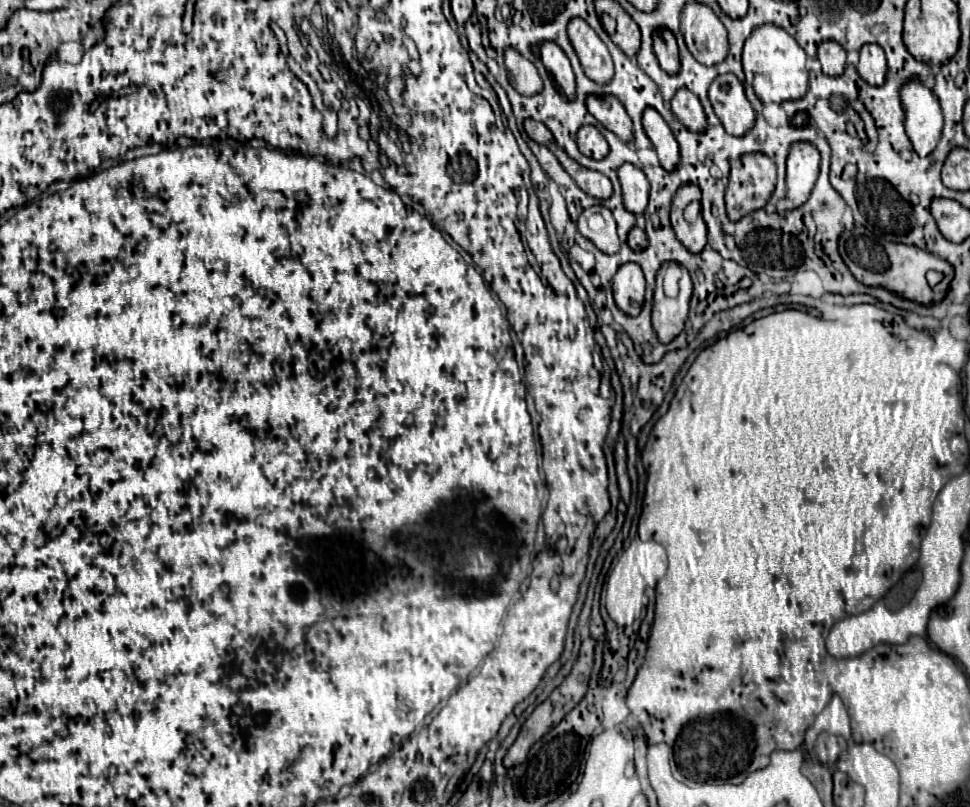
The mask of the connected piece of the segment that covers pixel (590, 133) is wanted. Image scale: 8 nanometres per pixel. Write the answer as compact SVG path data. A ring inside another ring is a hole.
M584 125L578 131L578 149L580 153L584 153L586 157L592 159L604 159L608 155L608 143L604 139L604 135L594 127L594 125Z

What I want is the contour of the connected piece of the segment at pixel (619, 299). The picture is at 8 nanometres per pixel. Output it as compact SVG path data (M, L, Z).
M624 263L614 279L612 279L612 287L614 287L614 301L616 305L626 313L626 315L638 315L640 307L644 303L644 273L640 269L638 263Z

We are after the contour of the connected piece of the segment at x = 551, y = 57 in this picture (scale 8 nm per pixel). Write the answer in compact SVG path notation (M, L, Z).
M544 41L540 45L540 55L542 55L542 63L548 69L548 73L552 75L552 79L558 85L558 91L566 97L572 99L574 95L574 73L572 73L572 65L568 61L568 57L564 55L564 51L552 43L552 41Z

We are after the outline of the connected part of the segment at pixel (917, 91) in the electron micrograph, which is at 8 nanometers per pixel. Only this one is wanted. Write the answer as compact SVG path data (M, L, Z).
M910 79L900 87L906 135L920 157L934 151L942 133L942 111L938 97L920 81Z

